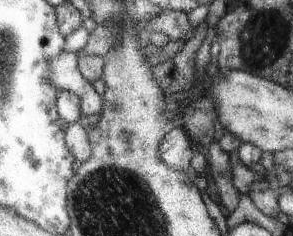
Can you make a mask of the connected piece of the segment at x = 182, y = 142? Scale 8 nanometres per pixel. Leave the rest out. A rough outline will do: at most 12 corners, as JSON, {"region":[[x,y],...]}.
{"region":[[173,128],[159,144],[171,168],[191,172],[188,134]]}

